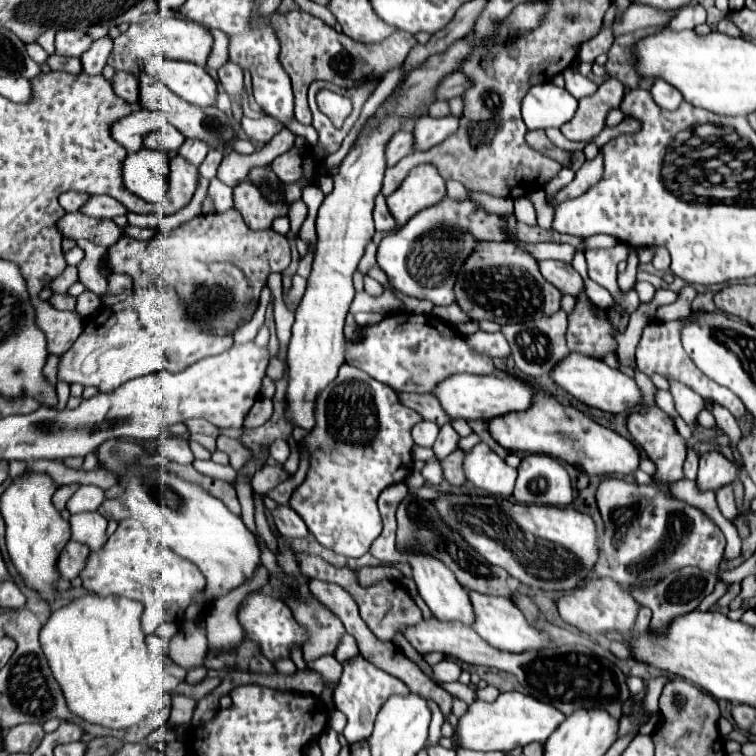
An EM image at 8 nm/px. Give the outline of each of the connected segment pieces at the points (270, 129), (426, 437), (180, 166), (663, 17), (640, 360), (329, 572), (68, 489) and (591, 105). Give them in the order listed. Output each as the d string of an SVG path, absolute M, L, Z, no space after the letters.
M243 118L241 124L243 124L245 134L249 136L249 140L257 142L257 144L267 144L277 132L283 130L283 126L275 124L275 120L271 120L271 118L259 118L259 120Z
M421 420L421 422L417 422L413 426L413 432L411 434L413 434L413 440L415 440L417 446L431 448L433 442L435 442L435 438L437 438L437 434L439 434L439 426L435 422Z
M181 156L171 158L171 176L169 176L169 190L167 198L161 204L161 214L175 214L179 208L187 206L195 194L197 186L197 172L191 162L183 160Z
M631 4L627 8L627 12L613 24L613 32L615 32L615 36L619 36L619 34L625 34L625 32L633 32L637 28L653 26L653 24L667 24L673 14L675 12L663 12L663 10L655 12L655 8Z
M651 322L645 330L643 330L643 336L637 344L637 368L641 372L645 372L647 376L651 374L663 374L663 376L671 376L683 384L687 384L689 388L693 388L697 394L701 396L707 396L707 398L713 398L715 402L719 402L721 406L725 406L735 418L741 418L745 414L745 406L743 402L729 390L729 388L723 388L711 380L707 380L707 376L703 376L703 372L699 372L699 368L695 368L695 364L691 362L691 358L687 356L687 352L683 350L681 346L681 338L679 338L679 330L681 330L681 324L679 322Z
M301 556L301 570L307 578L317 578L317 580L335 580L339 586L343 586L353 600L359 606L361 618L363 622L369 626L369 630L379 638L379 640L387 640L393 642L397 634L405 634L407 626L415 626L421 620L421 610L417 608L417 604L411 600L411 596L401 588L401 584L397 582L389 582L383 580L381 584L375 584L371 588L363 588L357 584L355 580L355 572L349 568L335 568L327 562L323 562L317 556Z
M77 484L59 486L59 490L57 490L55 496L53 496L53 504L57 506L57 510L63 510L63 508L65 508L65 502L73 496L73 492L75 492L77 488L79 488Z
M607 78L593 96L581 98L577 114L563 126L563 136L573 142L589 142L605 128L609 108L617 108L623 100L623 84Z

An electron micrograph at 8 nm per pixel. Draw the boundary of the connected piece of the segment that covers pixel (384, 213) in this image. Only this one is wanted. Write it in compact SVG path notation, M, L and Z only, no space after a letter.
M379 194L375 200L375 210L373 210L373 218L375 218L375 230L377 232L391 232L395 228L395 220L389 214L387 206L385 206L385 196Z

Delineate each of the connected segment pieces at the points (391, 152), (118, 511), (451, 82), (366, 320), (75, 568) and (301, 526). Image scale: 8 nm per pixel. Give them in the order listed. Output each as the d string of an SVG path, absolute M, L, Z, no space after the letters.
M397 132L397 136L393 136L385 148L387 166L393 166L395 162L399 162L403 156L407 156L411 152L413 152L413 134L411 132Z
M109 500L109 502L103 502L99 506L99 514L105 516L107 520L123 520L119 516L123 516L123 508L121 508L121 502L119 500Z
M451 72L435 88L435 100L451 100L453 96L463 94L467 88L469 88L467 78L459 72Z
M359 312L359 314L355 314L355 322L361 324L361 326L371 326L371 324L377 324L379 320L383 320L383 316L377 314L377 312Z
M69 540L63 548L63 552L59 554L59 562L57 562L57 572L63 580L73 580L75 576L79 576L81 568L85 566L85 560L89 556L89 548L85 544L79 544L75 540Z
M277 506L269 514L271 514L271 520L275 522L281 536L303 538L303 536L309 534L305 522L299 518L299 514L291 506Z

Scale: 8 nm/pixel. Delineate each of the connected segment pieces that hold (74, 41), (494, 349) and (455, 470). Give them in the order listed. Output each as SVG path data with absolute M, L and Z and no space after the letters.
M61 30L55 36L55 52L61 56L81 56L91 44L93 38L83 30Z
M478 330L473 336L467 336L467 342L477 350L477 352L487 352L495 358L507 358L511 354L509 344L503 336L503 332L485 332Z
M455 450L453 454L449 454L447 458L441 460L441 468L443 468L443 478L451 484L451 486L463 486L465 484L465 474L463 474L463 450Z

